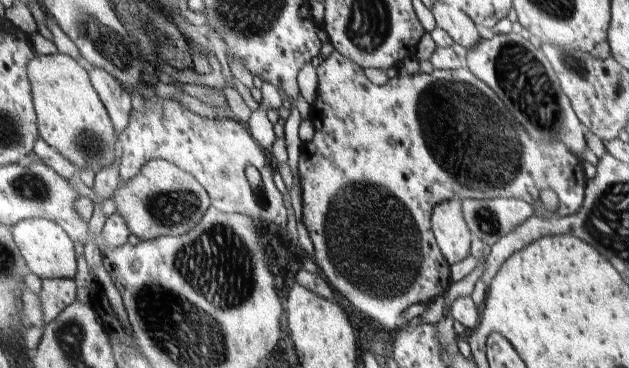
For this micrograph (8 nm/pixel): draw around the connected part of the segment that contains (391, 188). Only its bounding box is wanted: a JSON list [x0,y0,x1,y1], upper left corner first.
[300,50,586,332]

